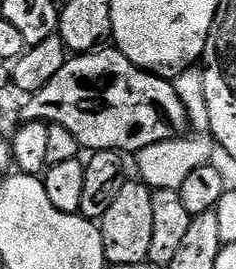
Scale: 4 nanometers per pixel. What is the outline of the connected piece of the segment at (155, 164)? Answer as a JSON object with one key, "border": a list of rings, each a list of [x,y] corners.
{"border":[[[199,69],[182,71],[180,75],[174,76],[173,82],[177,97],[187,110],[190,130],[192,132],[195,130],[196,135],[188,134],[186,137],[170,139],[164,143],[154,143],[146,147],[144,151],[138,152],[137,162],[141,171],[141,180],[154,190],[178,191],[181,185],[185,185],[185,177],[189,177],[193,169],[208,166],[212,162],[213,140],[208,134],[211,126],[209,125],[209,109],[205,105],[203,72]]]}

